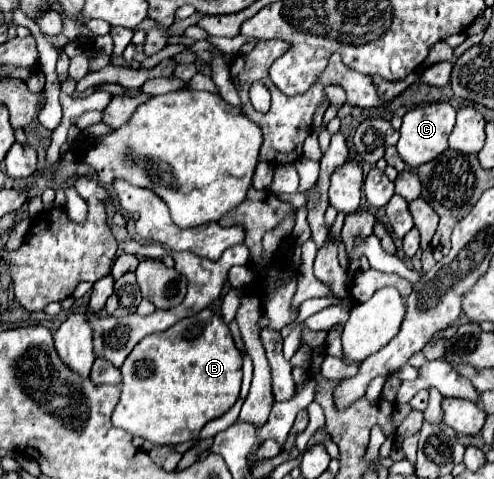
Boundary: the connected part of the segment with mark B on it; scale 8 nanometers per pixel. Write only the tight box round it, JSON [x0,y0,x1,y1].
[112,307,242,445]

